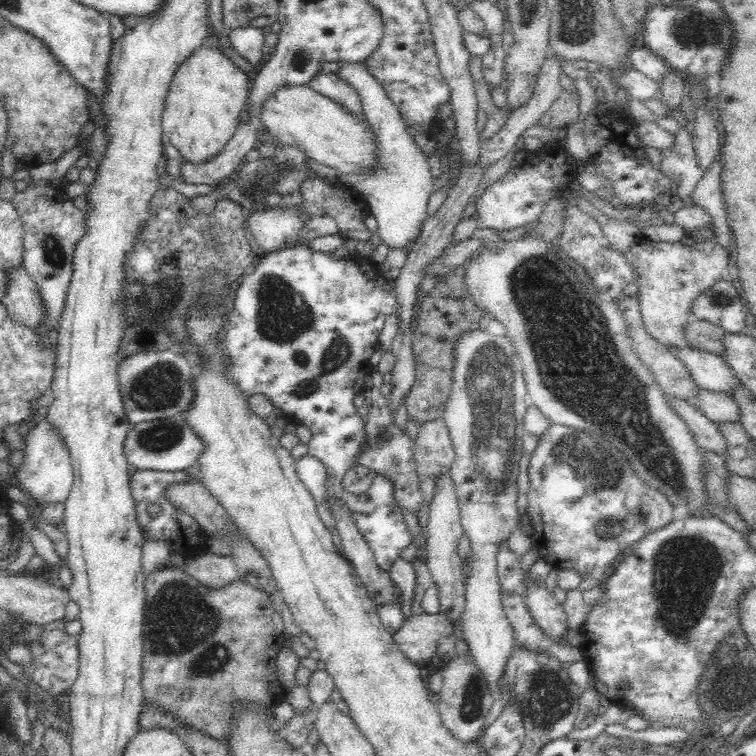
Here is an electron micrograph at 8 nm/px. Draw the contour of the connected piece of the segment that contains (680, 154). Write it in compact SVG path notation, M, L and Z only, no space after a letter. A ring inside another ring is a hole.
M678 125L673 132L674 148L662 152L662 171L672 183L672 197L682 203L682 208L698 208L694 200L697 184L705 176L705 169L698 163L693 137L684 126Z

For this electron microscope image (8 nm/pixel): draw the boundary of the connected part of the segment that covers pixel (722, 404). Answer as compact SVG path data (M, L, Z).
M698 390L698 396L691 401L691 404L704 411L704 415L717 424L734 424L742 420L742 409L738 400L721 392Z

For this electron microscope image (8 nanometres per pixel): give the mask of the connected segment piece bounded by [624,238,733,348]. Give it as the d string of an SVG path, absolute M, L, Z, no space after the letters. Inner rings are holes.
M640 238L624 255L634 267L634 289L640 297L640 309L646 331L667 347L692 348L684 330L692 322L693 305L700 294L726 277L733 252L716 241L696 245L690 242L654 242Z

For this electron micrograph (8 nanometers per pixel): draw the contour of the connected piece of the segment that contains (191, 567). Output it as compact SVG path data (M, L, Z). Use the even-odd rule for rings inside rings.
M206 552L182 567L188 575L210 588L220 588L239 578L234 559Z

